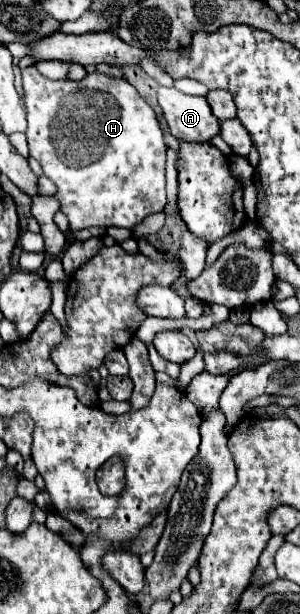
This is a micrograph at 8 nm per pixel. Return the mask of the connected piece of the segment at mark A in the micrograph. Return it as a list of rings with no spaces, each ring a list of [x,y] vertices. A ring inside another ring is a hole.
[[[159,87],[157,99],[175,139],[207,143],[219,135],[219,119],[211,113],[205,97],[185,95],[175,87]]]

